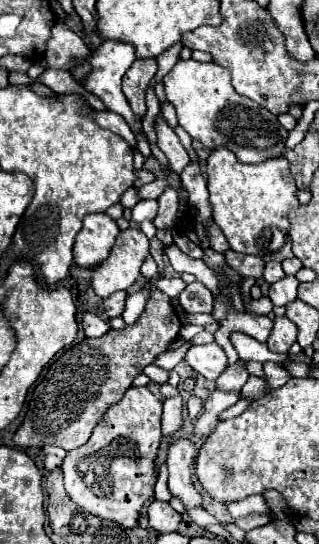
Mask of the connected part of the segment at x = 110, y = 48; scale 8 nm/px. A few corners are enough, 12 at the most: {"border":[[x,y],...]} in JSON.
{"border":[[104,40],[90,54],[82,86],[142,130],[122,92],[132,44]]}

